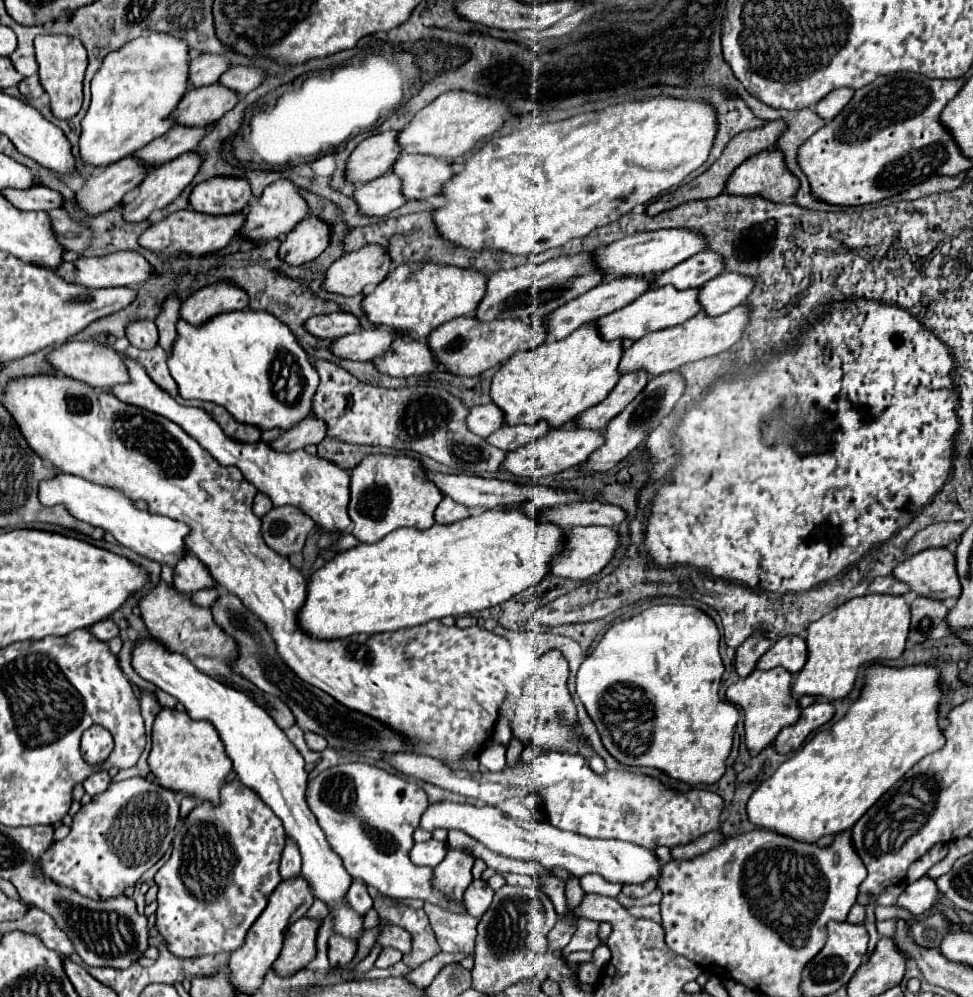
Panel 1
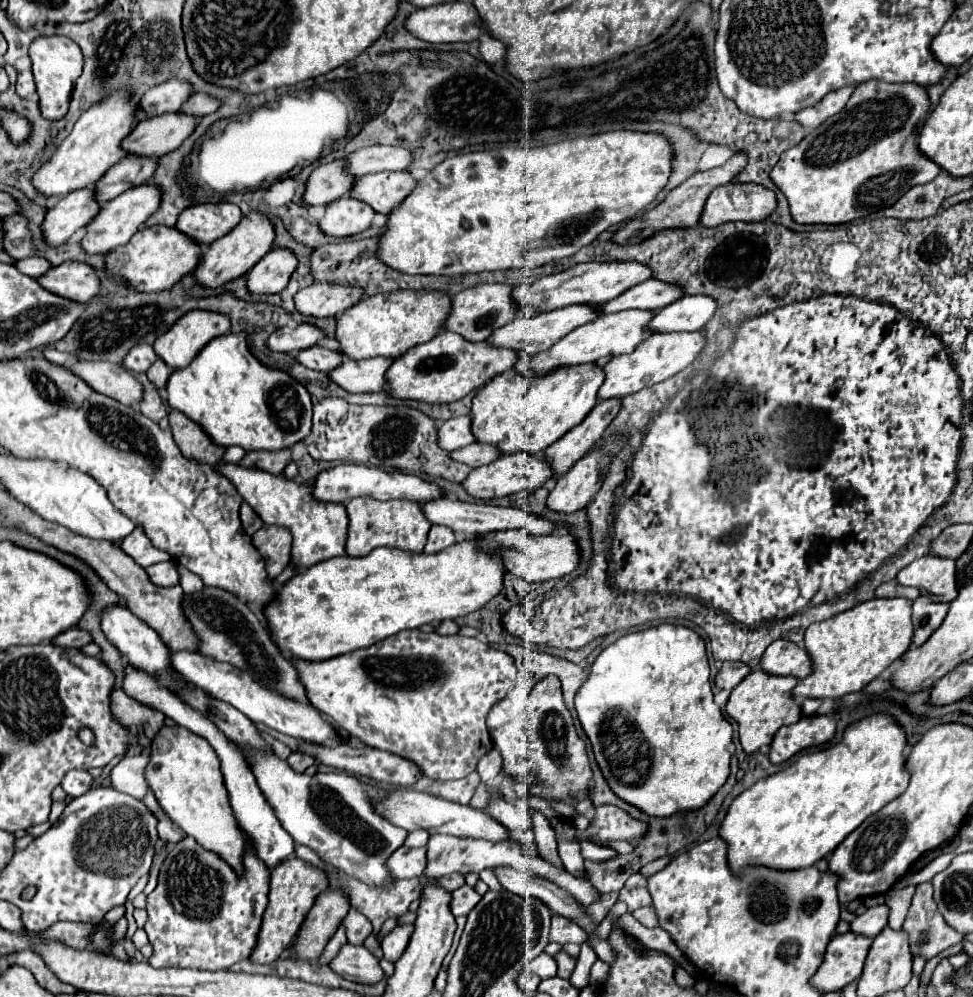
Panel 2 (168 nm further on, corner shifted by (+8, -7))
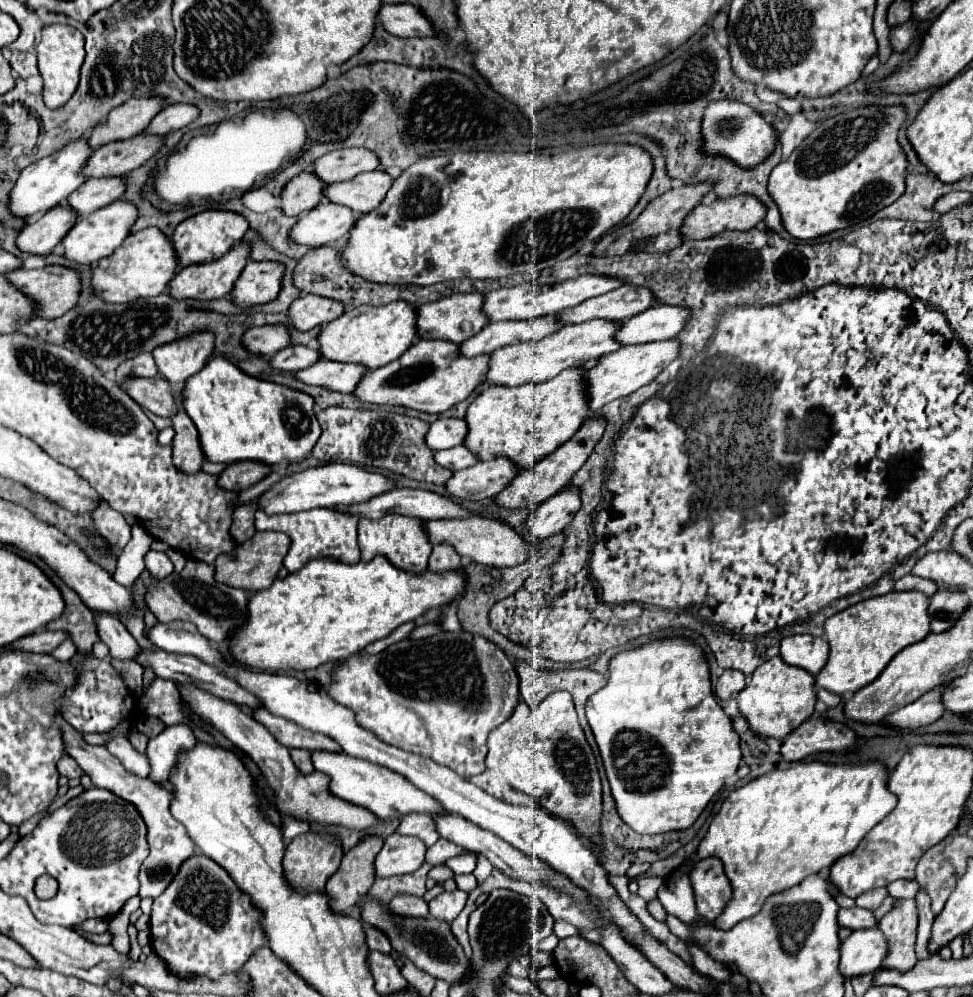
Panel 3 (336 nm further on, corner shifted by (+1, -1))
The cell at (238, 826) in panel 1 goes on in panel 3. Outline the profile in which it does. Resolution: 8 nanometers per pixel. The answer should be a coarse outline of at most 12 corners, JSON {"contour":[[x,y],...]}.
{"contour":[[205,855],[153,901],[151,947],[185,977],[237,973],[259,909]]}

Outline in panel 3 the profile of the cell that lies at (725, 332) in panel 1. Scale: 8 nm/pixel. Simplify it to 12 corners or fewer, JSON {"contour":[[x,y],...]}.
{"contour":[[679,341],[627,345],[585,371],[589,411],[651,383]]}

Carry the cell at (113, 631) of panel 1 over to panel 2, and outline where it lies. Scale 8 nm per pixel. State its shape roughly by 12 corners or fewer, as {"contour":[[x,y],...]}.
{"contour":[[72,627],[52,643],[62,647],[84,647],[92,635]]}

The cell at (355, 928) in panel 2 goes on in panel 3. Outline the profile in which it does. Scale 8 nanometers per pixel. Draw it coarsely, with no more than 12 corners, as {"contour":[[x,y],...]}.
{"contour":[[367,927],[367,945],[379,953],[391,953],[389,939]]}

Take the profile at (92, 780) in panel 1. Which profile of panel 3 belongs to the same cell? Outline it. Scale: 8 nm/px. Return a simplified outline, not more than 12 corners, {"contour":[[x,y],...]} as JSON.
{"contour":[[61,757],[57,769],[69,779],[79,779],[83,771],[71,757]]}

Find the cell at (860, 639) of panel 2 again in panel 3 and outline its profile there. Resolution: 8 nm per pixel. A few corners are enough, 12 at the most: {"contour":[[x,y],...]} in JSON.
{"contour":[[891,591],[825,621],[815,685],[849,695],[931,633],[919,591]]}

